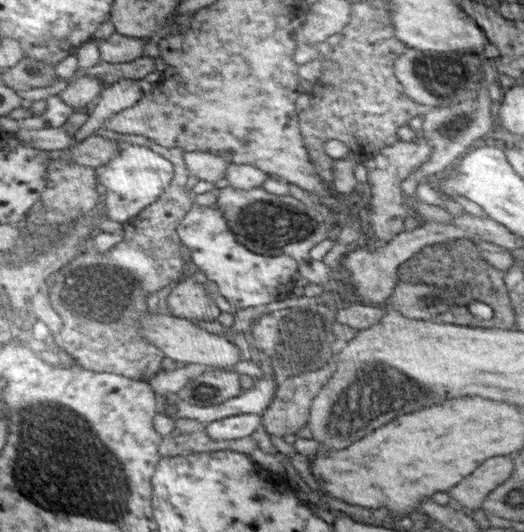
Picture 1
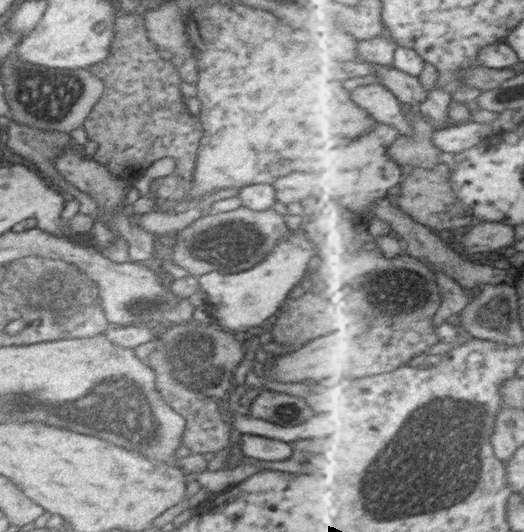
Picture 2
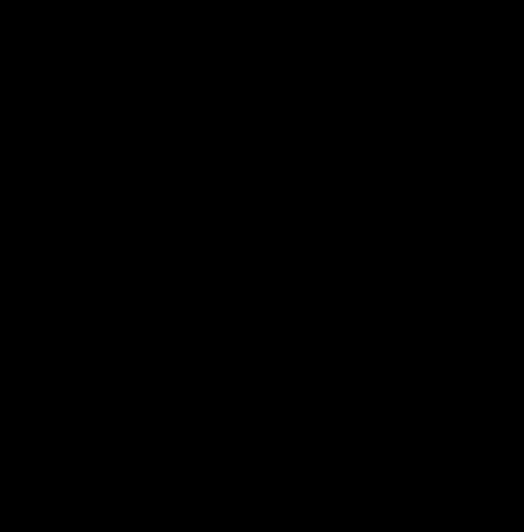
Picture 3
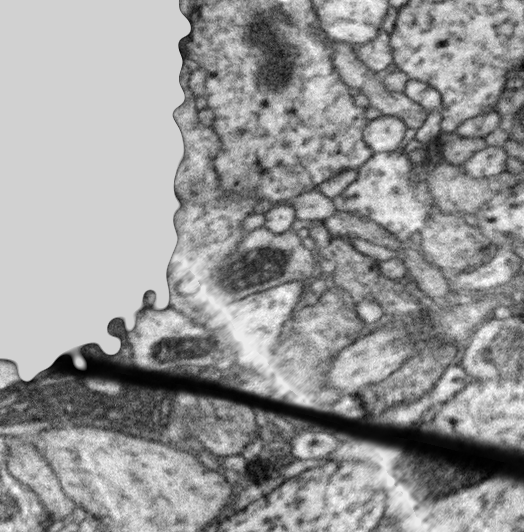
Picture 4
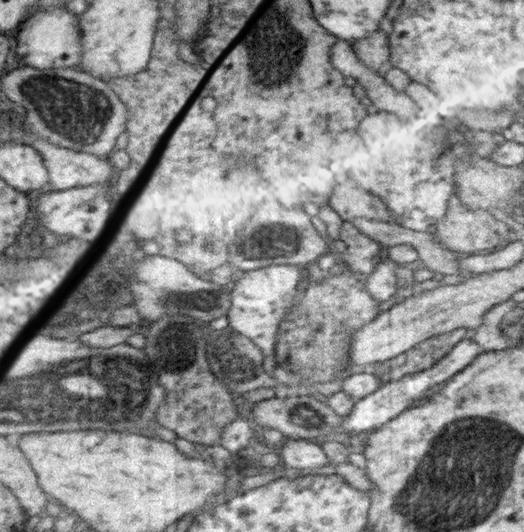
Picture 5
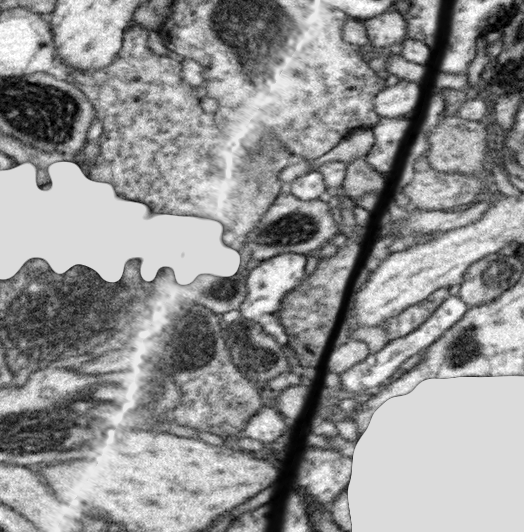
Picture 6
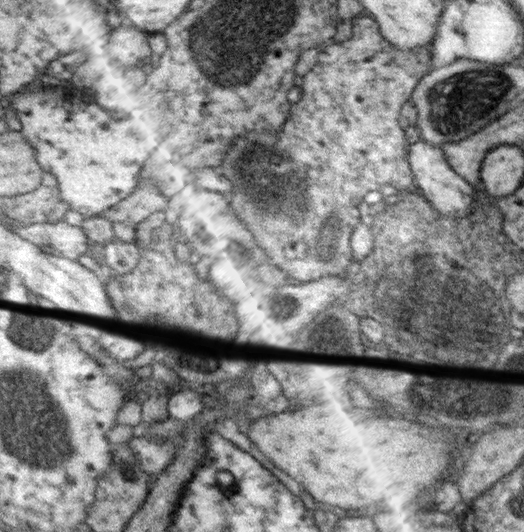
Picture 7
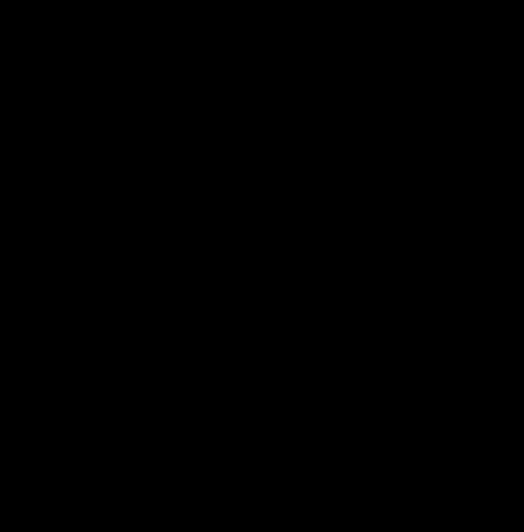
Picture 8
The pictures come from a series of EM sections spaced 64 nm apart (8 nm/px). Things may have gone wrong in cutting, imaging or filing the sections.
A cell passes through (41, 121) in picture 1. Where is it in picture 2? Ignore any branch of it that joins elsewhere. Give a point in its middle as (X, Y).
(447, 12)

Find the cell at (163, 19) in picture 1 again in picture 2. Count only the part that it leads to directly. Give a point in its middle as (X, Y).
(365, 21)

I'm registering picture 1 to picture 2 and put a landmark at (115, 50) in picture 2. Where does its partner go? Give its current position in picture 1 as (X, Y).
(379, 31)

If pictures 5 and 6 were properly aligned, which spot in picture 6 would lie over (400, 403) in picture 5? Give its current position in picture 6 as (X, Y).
(389, 369)

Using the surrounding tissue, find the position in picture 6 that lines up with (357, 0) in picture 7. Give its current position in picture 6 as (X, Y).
(144, 12)

